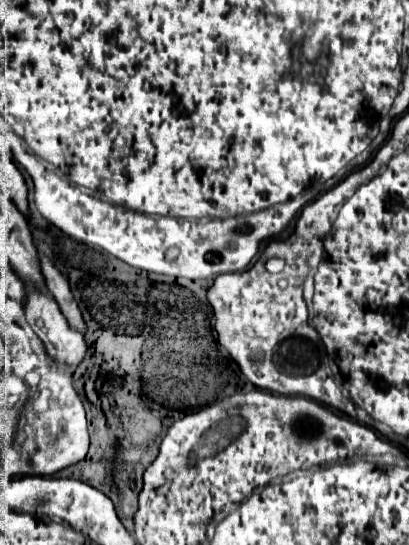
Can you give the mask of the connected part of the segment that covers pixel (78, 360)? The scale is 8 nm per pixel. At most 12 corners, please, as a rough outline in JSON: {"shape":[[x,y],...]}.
{"shape":[[28,289],[30,327],[58,365],[82,365],[88,345],[52,295]]}

